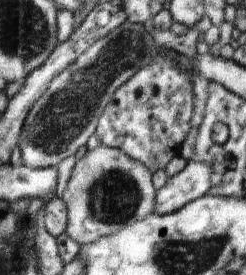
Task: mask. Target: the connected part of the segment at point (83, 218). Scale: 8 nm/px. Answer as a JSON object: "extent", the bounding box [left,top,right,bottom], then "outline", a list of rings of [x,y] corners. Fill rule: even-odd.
{"extent":[60,145,158,246],"outline":[[[98,145],[88,150],[76,161],[69,175],[66,187],[60,194],[67,207],[67,228],[65,234],[79,246],[100,241],[105,235],[116,234],[126,226],[143,220],[148,214],[156,211],[156,195],[158,191],[153,183],[152,171],[145,164],[126,155],[121,149]]]}

